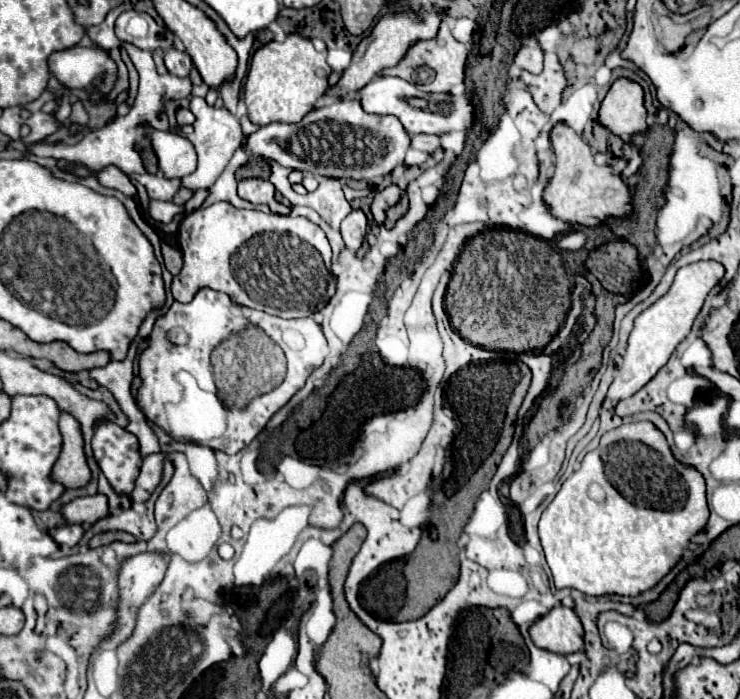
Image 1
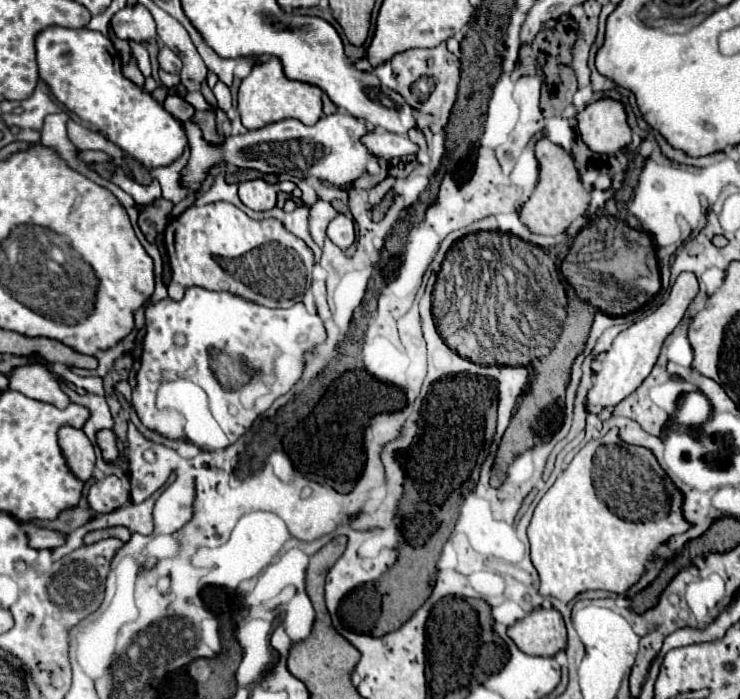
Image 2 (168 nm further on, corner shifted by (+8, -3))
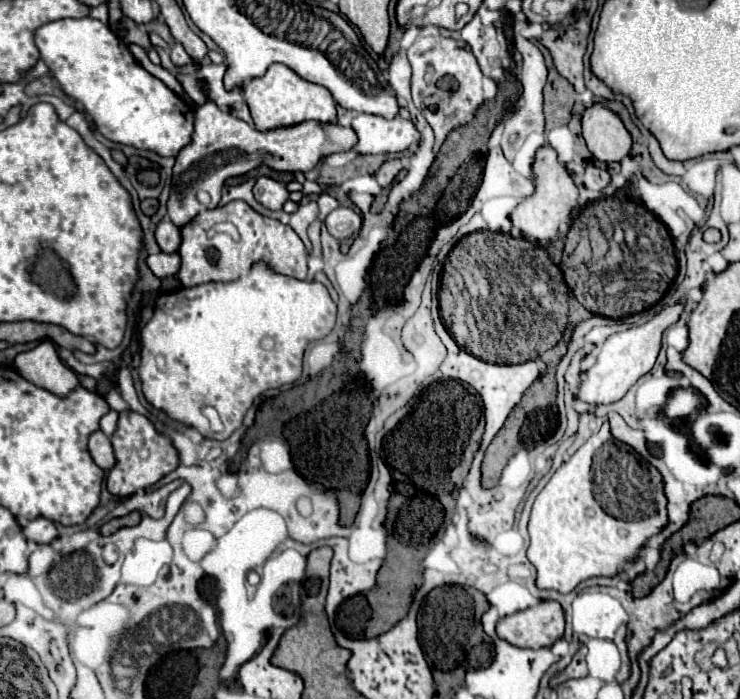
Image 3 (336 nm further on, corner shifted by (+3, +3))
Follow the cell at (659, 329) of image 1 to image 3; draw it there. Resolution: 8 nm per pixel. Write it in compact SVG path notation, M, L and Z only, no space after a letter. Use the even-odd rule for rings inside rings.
M670 305L664 311L660 311L656 317L652 317L648 323L638 325L638 327L630 327L622 333L610 335L604 341L602 351L596 357L596 363L586 371L584 379L580 381L576 399L586 401L586 403L594 403L594 405L608 405L608 403L622 399L626 395L626 391L642 375L646 375L654 367L654 361L656 361L658 351L660 351L662 331L666 327L670 327L672 323L676 323L680 313L682 313L682 305Z

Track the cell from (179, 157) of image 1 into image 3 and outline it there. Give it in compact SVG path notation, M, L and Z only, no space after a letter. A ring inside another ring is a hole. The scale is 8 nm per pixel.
M92 17L52 21L36 31L36 47L64 93L82 103L106 139L148 149L162 157L176 157L188 145L194 123L192 107L150 75L108 25Z

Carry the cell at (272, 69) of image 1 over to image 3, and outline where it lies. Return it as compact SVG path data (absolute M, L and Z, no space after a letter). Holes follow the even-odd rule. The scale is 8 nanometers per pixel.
M274 63L268 67L264 77L248 81L248 85L242 89L254 125L258 131L272 131L280 127L292 127L304 121L318 121L318 123L334 123L336 121L336 103L328 89L322 85L314 85L298 77L290 67Z

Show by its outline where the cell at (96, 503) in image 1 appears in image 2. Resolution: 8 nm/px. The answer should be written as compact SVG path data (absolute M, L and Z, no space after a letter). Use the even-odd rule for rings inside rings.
M107 477L91 485L87 493L87 503L93 513L111 513L129 501L129 481L127 477Z

